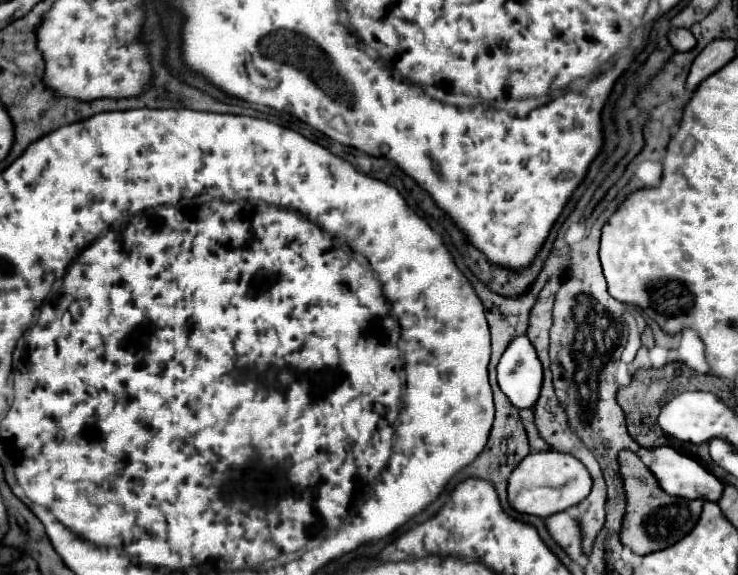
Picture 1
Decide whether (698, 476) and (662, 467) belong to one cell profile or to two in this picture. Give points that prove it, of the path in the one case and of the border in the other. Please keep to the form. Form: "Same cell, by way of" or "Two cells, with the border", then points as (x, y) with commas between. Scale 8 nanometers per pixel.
Same cell, by way of (680, 469)

